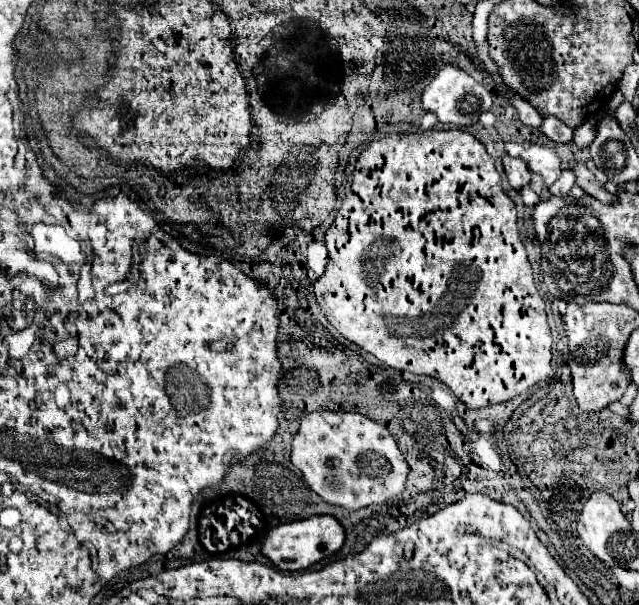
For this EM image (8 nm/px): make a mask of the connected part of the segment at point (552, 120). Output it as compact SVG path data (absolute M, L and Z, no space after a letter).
M543 117L543 135L551 139L553 143L569 143L573 139L573 129L569 129L563 121L557 117Z

